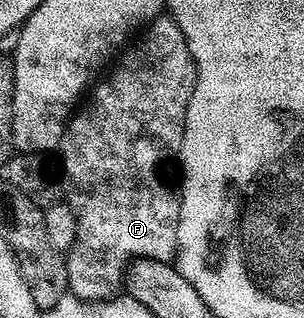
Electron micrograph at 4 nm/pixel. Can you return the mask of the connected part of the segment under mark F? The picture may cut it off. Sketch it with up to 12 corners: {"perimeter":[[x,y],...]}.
{"perimeter":[[155,20],[57,149],[70,295],[107,302],[171,262],[167,181],[197,78]]}

